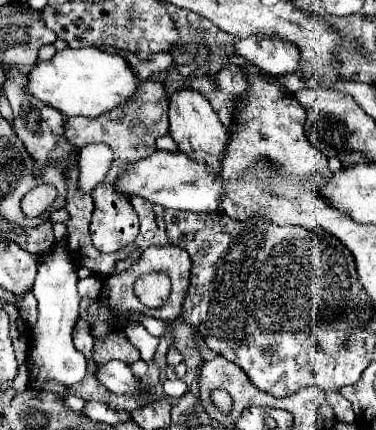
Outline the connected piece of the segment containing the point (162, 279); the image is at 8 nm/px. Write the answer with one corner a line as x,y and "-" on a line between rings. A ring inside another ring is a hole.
152,272
152,274
144,274
136,280
134,290
138,300
144,306
150,308
158,308
168,300
170,294
171,282
167,275
164,273

